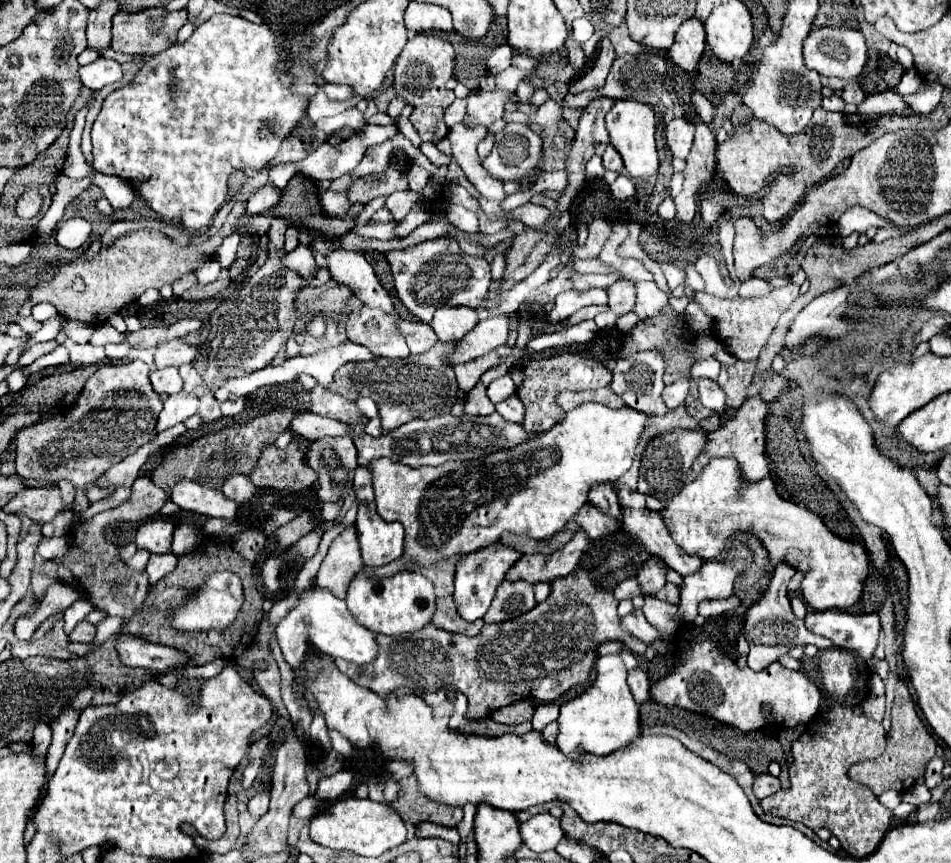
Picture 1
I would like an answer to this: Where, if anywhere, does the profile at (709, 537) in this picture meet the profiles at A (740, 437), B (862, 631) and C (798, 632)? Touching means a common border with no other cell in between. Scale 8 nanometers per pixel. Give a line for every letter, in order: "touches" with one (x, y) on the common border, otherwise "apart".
A: touches (740, 468)
B: touches (831, 608)
C: touches (787, 564)

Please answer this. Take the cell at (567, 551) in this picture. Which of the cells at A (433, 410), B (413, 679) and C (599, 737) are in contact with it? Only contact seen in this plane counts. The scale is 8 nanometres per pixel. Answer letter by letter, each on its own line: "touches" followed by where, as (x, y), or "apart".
A: apart
B: touches (565, 576)
C: apart

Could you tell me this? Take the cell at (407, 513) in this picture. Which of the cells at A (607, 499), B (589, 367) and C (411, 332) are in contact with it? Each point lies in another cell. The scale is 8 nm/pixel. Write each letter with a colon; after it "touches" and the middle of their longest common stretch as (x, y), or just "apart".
A: touches (597, 482)
B: touches (555, 425)
C: apart

